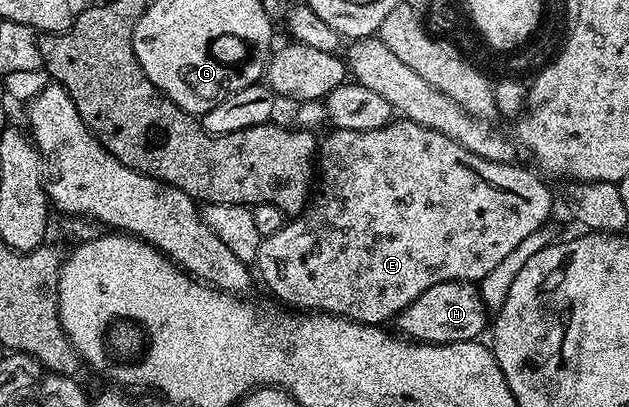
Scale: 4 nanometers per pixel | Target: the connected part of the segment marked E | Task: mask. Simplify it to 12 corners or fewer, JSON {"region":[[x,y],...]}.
{"region":[[412,120],[335,128],[254,267],[386,325],[478,282],[548,181]]}

